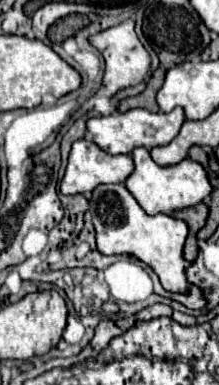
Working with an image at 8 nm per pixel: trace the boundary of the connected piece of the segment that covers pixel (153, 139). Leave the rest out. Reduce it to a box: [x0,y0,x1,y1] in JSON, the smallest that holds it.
[88,107,186,155]

